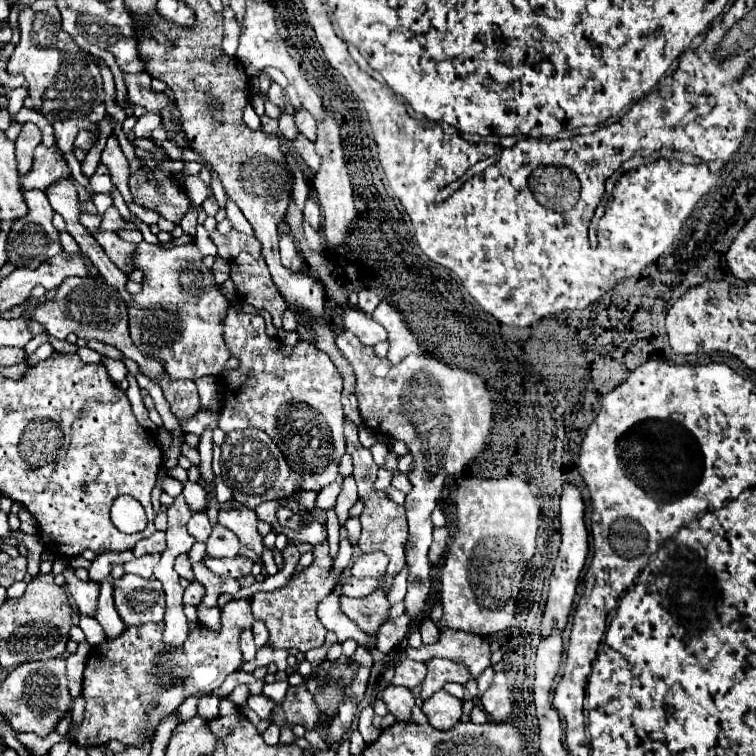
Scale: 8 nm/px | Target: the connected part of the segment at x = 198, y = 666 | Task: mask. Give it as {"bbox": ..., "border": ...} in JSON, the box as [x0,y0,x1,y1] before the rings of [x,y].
{"bbox":[70,598,254,748],"border":[[[240,598],[232,600],[222,610],[220,634],[214,634],[204,626],[190,626],[188,640],[184,646],[180,646],[180,650],[164,650],[164,622],[126,628],[122,636],[94,646],[90,650],[82,682],[86,714],[82,724],[74,732],[70,730],[70,736],[74,742],[86,748],[102,746],[110,740],[120,740],[122,744],[136,742],[136,730],[140,730],[140,722],[144,722],[144,710],[152,698],[160,702],[160,706],[156,706],[156,714],[152,714],[158,726],[160,720],[174,712],[188,696],[208,694],[212,688],[218,688],[228,674],[240,668],[244,662],[240,652],[240,634],[252,624],[254,616],[250,610],[250,600]]]}

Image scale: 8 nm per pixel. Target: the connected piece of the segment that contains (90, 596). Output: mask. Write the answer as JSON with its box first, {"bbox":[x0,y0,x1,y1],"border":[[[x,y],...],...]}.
{"bbox":[62,560,100,616],"border":[[[66,560],[66,570],[62,572],[66,578],[66,586],[70,588],[70,594],[78,606],[80,614],[88,614],[94,616],[96,612],[96,604],[98,604],[98,592],[100,592],[100,584],[92,582],[92,580],[80,580],[76,576],[76,570],[70,566],[70,562]]]}

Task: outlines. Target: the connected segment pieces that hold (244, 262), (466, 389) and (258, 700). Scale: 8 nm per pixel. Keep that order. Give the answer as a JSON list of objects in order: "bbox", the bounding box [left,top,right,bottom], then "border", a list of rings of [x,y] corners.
[{"bbox":[230,252,288,326],"border":[[[242,252],[230,264],[230,278],[244,302],[252,304],[254,308],[268,310],[272,314],[274,326],[282,326],[282,314],[288,306],[272,282],[264,258],[254,258],[252,254]]]},{"bbox":[336,330,494,622],"border":[[[348,330],[338,334],[336,346],[354,368],[358,408],[366,426],[374,432],[380,430],[406,442],[414,456],[414,470],[408,476],[414,490],[404,502],[410,526],[406,546],[408,594],[404,604],[406,614],[412,622],[416,622],[424,614],[432,584],[428,548],[432,544],[434,524],[430,514],[438,504],[444,478],[466,474],[470,460],[482,452],[492,426],[492,418],[488,418],[494,408],[492,394],[480,376],[460,376],[460,372],[448,372],[446,364],[430,356],[408,356],[400,364],[392,366],[386,358],[378,358],[370,346],[362,344]]]},{"bbox":[247,694,274,720],"border":[[[263,694],[253,695],[253,701],[247,701],[247,706],[252,709],[261,720],[268,719],[274,708],[274,703]]]}]

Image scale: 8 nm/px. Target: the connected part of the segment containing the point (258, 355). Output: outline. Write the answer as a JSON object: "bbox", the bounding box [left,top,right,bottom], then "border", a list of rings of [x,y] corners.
{"bbox":[220,306,346,492],"border":[[[234,306],[228,308],[226,318],[222,320],[224,328],[224,342],[234,358],[238,358],[238,368],[228,370],[222,380],[224,404],[220,410],[220,428],[228,434],[232,430],[244,430],[248,426],[264,430],[274,444],[282,450],[288,466],[300,474],[302,490],[320,492],[326,484],[334,482],[338,476],[340,458],[346,452],[346,444],[342,434],[344,410],[340,404],[342,394],[342,376],[336,372],[328,354],[318,350],[314,344],[300,340],[296,346],[286,346],[274,336],[266,334],[264,318],[258,314],[244,314],[238,312]]]}

